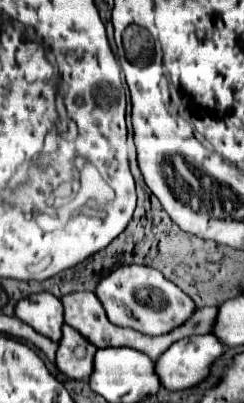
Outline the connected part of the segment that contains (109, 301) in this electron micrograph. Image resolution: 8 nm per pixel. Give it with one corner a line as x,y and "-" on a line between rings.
121,266
107,278
103,278
95,292
103,302
111,322
123,328
139,330
149,336
169,334
197,312
195,302
181,288
169,282
159,270
149,266

